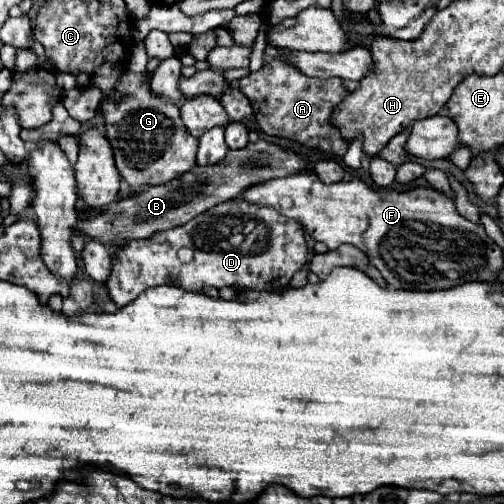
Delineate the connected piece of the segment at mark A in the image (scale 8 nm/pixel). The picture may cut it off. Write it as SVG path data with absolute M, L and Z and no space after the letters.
M267 44L263 52L263 66L257 72L249 72L245 78L241 78L239 90L251 100L257 124L263 132L301 140L303 144L319 148L321 152L333 158L343 156L347 152L349 140L345 140L331 122L333 110L349 94L341 78L309 78L303 72L299 72L289 60L285 60L281 48Z

